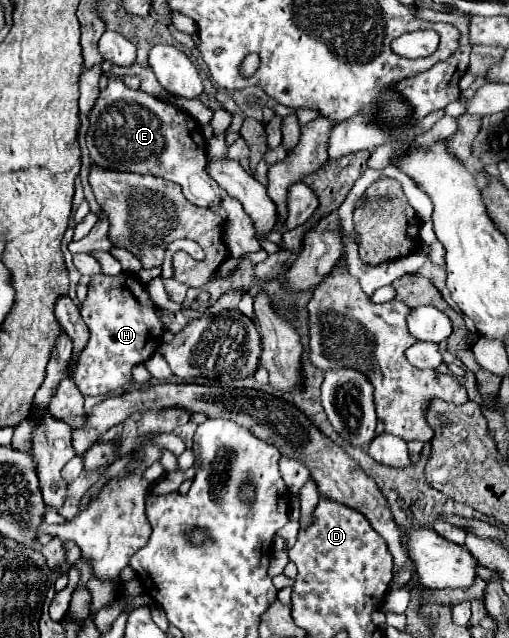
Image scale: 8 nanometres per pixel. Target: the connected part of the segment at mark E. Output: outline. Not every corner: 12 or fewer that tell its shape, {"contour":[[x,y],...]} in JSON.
{"contour":[[120,77],[90,113],[98,167],[218,205],[232,257],[260,251],[238,199],[206,171],[202,125]]}

